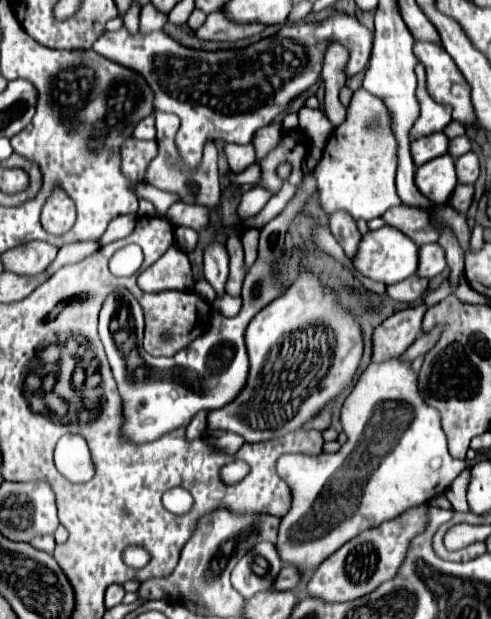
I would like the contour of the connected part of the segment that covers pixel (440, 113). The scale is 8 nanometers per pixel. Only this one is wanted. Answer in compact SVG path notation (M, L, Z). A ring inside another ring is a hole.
M417 64L415 68L417 72L417 98L419 98L419 118L415 120L415 126L411 128L411 142L421 138L421 136L429 136L435 132L441 132L449 122L451 122L451 106L443 106L433 102L433 98L427 94L425 90L425 70L423 64Z

